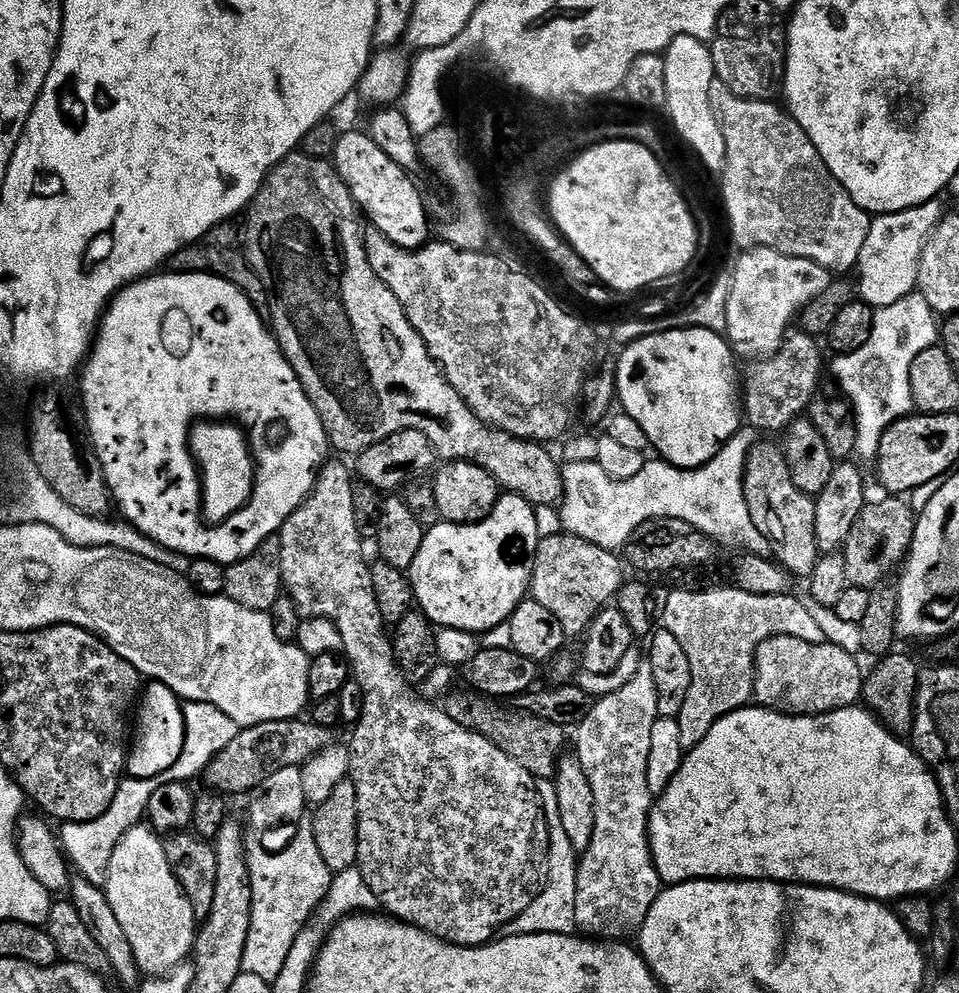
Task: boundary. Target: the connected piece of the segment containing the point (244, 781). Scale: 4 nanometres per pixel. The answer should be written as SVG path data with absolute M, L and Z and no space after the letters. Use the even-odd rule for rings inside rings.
M303 719L279 720L256 724L253 728L241 728L240 733L221 750L206 769L208 784L216 794L228 792L248 792L263 785L274 773L295 769L295 764L307 765L323 748L332 744L333 733ZM312 756L312 757L311 757Z

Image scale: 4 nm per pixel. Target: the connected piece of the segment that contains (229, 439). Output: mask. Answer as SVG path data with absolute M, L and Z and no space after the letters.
M197 423L190 432L190 451L198 465L199 475L202 477L202 516L204 520L208 522L227 520L252 499L253 454L245 433L235 423Z

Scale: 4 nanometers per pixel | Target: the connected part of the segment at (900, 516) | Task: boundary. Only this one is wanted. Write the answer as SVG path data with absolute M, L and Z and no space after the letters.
M884 498L877 504L865 503L860 516L849 532L848 540L842 547L846 578L856 590L875 590L885 583L892 567L903 565L912 550L912 535L916 532L914 512L903 504L900 498Z

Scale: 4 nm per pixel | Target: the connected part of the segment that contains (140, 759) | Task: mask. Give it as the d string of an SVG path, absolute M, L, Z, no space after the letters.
M153 683L151 687L148 693L145 691L139 697L138 711L134 716L136 741L130 744L130 751L126 756L126 772L133 780L163 777L172 769L174 762L178 762L178 758L184 752L186 721L180 697L175 696L163 684Z

